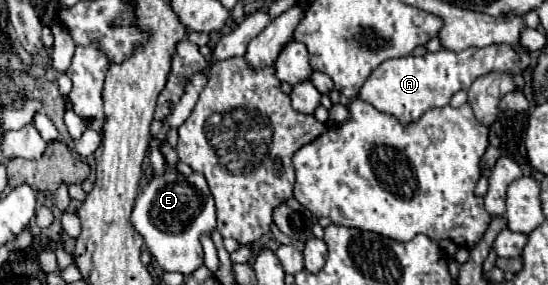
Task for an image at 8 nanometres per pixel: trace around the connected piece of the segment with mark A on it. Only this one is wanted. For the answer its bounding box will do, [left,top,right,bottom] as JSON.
[359,45,525,123]

